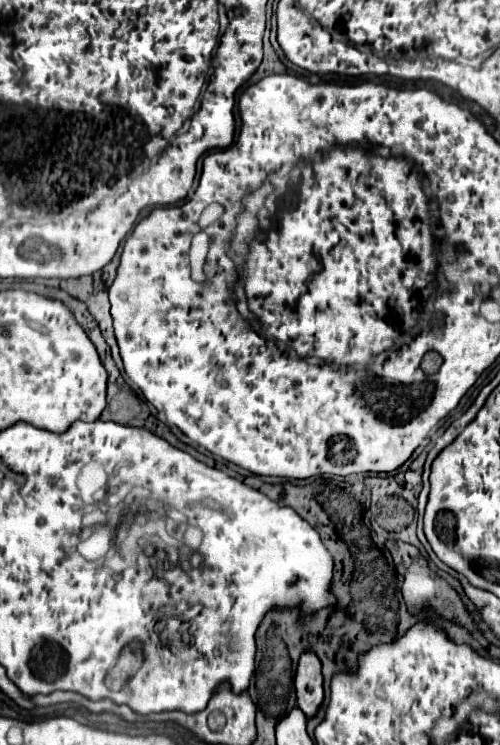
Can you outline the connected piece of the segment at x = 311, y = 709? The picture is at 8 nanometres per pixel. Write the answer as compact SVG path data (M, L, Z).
M304 651L304 655L300 655L294 685L298 695L298 707L304 711L306 717L312 717L324 699L320 661L314 651Z

